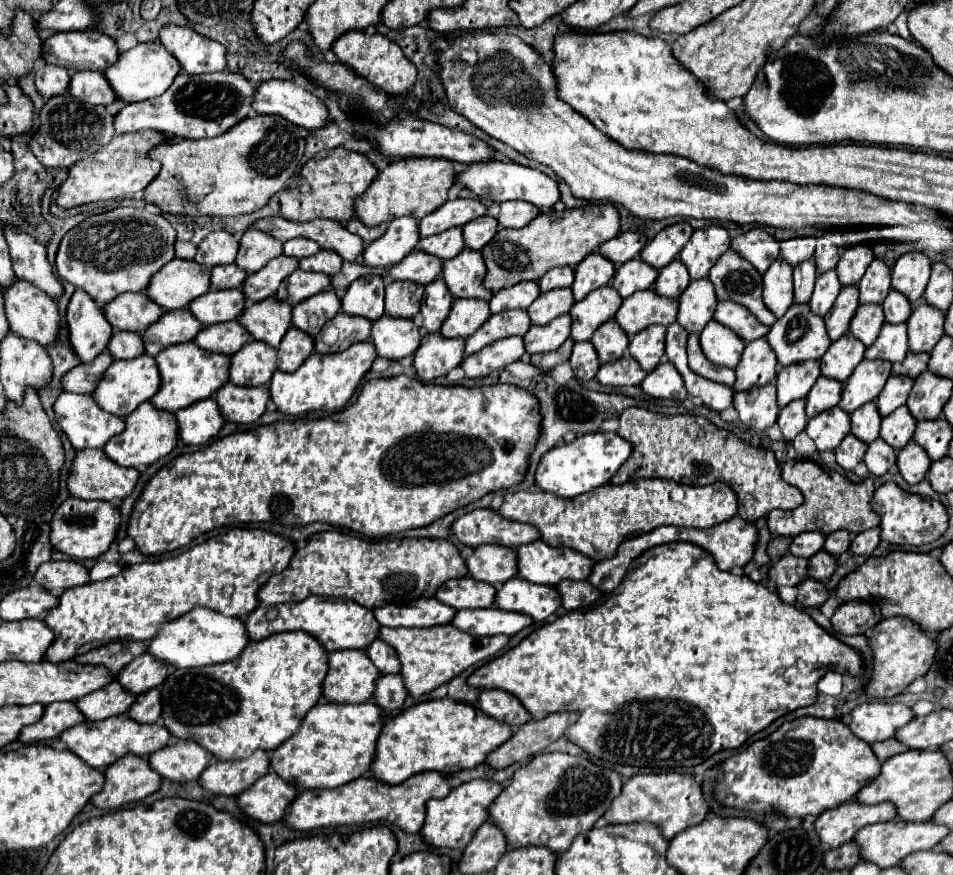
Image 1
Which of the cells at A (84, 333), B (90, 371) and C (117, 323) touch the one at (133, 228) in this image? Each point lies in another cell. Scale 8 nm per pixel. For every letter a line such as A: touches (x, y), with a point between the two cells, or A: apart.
A: touches (90, 296)
B: apart
C: touches (122, 292)

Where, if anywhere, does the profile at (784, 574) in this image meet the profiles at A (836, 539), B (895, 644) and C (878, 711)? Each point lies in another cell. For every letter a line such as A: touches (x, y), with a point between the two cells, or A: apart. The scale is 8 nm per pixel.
A: apart
B: apart
C: apart

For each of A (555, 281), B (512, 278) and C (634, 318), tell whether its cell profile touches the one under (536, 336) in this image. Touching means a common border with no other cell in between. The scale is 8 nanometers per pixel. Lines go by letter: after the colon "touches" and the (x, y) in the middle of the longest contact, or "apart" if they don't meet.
A: apart
B: apart
C: apart

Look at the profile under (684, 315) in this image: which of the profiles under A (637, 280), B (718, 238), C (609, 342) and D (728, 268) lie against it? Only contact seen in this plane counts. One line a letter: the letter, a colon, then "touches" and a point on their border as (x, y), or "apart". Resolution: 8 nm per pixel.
A: apart
B: touches (698, 279)
C: apart
D: touches (713, 288)

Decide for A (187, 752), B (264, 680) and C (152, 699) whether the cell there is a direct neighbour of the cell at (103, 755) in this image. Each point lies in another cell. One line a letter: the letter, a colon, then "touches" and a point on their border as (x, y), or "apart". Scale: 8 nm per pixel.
A: touches (159, 749)
B: touches (166, 728)
C: touches (140, 722)

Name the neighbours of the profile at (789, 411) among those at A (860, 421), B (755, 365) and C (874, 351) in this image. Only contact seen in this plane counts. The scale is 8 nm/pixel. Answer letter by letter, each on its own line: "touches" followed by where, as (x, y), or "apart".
A: apart
B: apart
C: apart

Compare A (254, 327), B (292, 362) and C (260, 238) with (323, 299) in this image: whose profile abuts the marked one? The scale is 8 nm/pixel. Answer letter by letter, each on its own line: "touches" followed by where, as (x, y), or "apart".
A: touches (290, 315)
B: touches (302, 331)
C: apart

